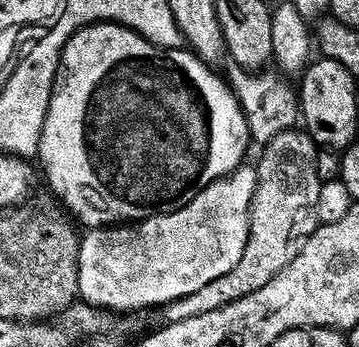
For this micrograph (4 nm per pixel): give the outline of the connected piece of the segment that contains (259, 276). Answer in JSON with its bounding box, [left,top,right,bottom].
[159,126,322,323]

